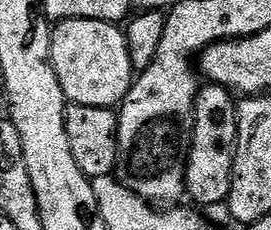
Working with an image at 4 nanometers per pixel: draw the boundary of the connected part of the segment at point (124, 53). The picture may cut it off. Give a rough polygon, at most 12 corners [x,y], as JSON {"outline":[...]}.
{"outline":[[70,19],[50,58],[73,105],[110,109],[134,70],[119,24]]}

